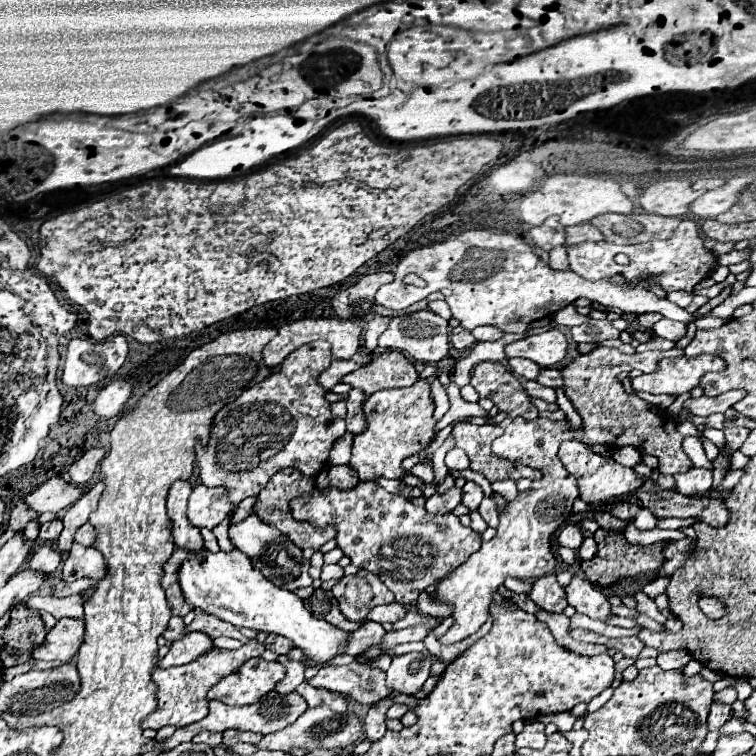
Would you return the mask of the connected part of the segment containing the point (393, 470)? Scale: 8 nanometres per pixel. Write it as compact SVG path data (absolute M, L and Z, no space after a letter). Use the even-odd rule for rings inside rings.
M418 379L412 387L406 389L384 389L372 393L366 397L362 411L366 419L366 431L354 435L348 467L356 471L360 483L376 481L378 477L402 479L408 473L402 467L402 461L426 449L434 437L434 401L430 397L430 385Z

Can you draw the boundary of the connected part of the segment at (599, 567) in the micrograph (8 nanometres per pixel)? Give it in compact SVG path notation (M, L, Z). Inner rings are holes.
M602 529L596 531L596 543L602 543L598 547L598 555L594 555L594 559L590 559L590 561L580 563L584 575L596 585L608 587L622 577L634 577L638 573L652 573L654 569L658 569L662 565L664 543L654 543L648 547L634 547L634 545L626 543L622 533L612 533L612 531L602 531Z

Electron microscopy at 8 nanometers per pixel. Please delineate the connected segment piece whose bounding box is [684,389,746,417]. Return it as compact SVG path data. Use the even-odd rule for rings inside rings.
M736 389L736 391L728 391L728 393L722 393L718 397L708 397L708 395L702 395L698 399L688 399L684 401L684 409L688 409L692 415L700 415L700 417L708 417L708 415L714 415L714 413L724 413L726 409L730 409L736 401L740 401L742 397L746 395L746 391L742 389Z

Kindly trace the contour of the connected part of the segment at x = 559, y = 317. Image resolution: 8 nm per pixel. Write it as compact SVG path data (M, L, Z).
M573 304L558 310L552 315L552 319L556 324L569 327L580 325L591 320L588 315L579 314Z

